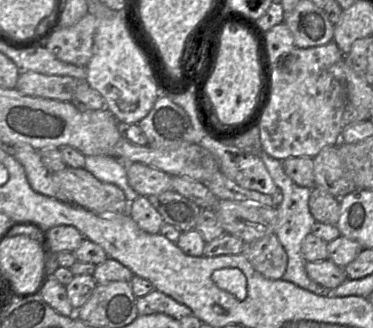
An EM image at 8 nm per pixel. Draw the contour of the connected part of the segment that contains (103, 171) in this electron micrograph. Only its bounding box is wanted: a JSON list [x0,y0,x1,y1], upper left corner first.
[84,156,139,203]

